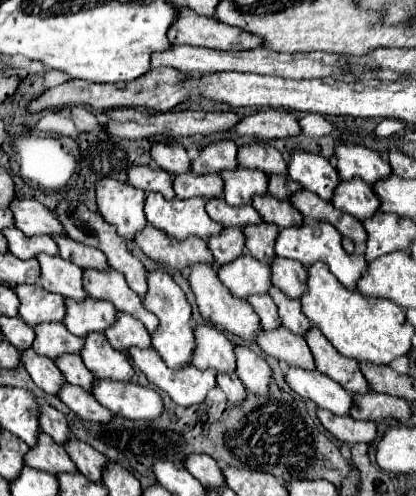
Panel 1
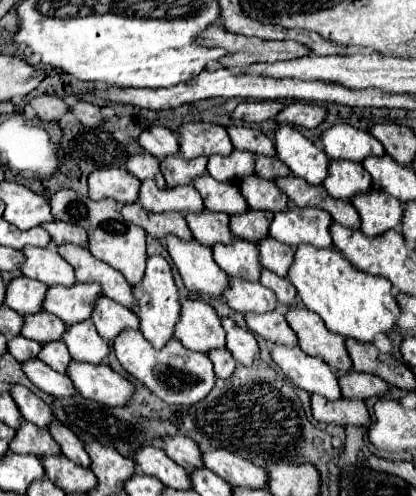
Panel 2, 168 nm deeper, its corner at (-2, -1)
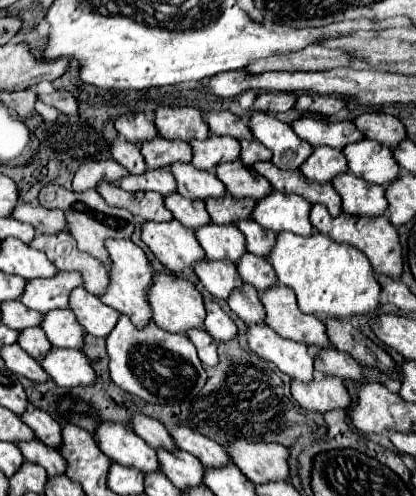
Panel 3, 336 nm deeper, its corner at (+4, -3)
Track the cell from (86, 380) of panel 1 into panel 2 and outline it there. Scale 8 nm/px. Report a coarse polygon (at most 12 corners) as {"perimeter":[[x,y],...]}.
{"perimeter":[[62,340],[42,344],[38,358],[66,372],[70,354]]}

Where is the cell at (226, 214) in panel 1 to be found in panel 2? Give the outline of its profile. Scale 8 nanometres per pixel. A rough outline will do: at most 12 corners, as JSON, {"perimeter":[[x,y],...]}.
{"perimeter":[[206,174],[192,180],[204,208],[240,214],[248,204],[236,184]]}

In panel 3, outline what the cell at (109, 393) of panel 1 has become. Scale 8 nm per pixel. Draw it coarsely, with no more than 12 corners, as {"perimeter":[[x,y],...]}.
{"perimeter":[[52,348],[40,362],[64,388],[94,386],[96,372],[80,350]]}

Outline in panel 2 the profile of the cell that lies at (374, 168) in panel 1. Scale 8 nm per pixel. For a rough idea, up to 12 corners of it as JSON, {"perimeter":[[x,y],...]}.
{"perimeter":[[336,124],[320,134],[324,152],[362,162],[382,156],[366,130]]}

